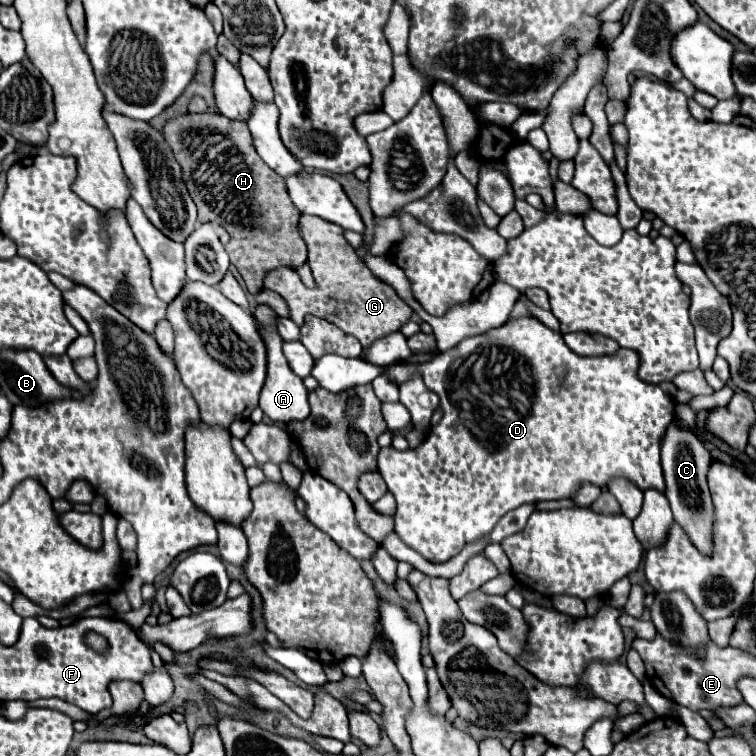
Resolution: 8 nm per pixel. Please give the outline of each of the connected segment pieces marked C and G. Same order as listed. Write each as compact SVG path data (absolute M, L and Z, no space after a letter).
M674 424L668 426L662 444L662 470L666 480L666 498L670 502L674 520L688 532L692 544L700 552L712 552L712 498L707 483L707 472L713 461L709 450L700 439L689 433L686 428L678 428Z
M300 216L300 232L308 250L307 263L312 268L312 276L316 286L306 288L292 268L276 268L268 272L264 278L264 288L278 292L288 308L290 318L300 326L306 314L314 314L318 318L324 318L332 324L336 324L344 334L350 334L360 340L362 348L372 344L372 340L378 340L380 336L392 334L400 330L402 324L406 324L412 316L410 306L406 306L398 294L388 286L380 284L368 268L364 268L364 262L356 256L354 248L346 242L344 230L332 222L324 222L318 216Z

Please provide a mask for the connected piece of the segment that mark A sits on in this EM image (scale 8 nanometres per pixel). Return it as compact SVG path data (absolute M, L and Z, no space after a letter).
M256 308L254 314L256 322L260 324L260 334L264 336L264 342L268 344L268 376L266 376L266 384L262 388L260 394L260 408L262 412L274 422L274 424L290 424L290 422L300 422L306 420L310 414L310 406L308 406L308 390L302 384L302 378L298 378L290 368L288 362L284 360L282 354L282 340L276 332L276 314L268 312L268 308Z

